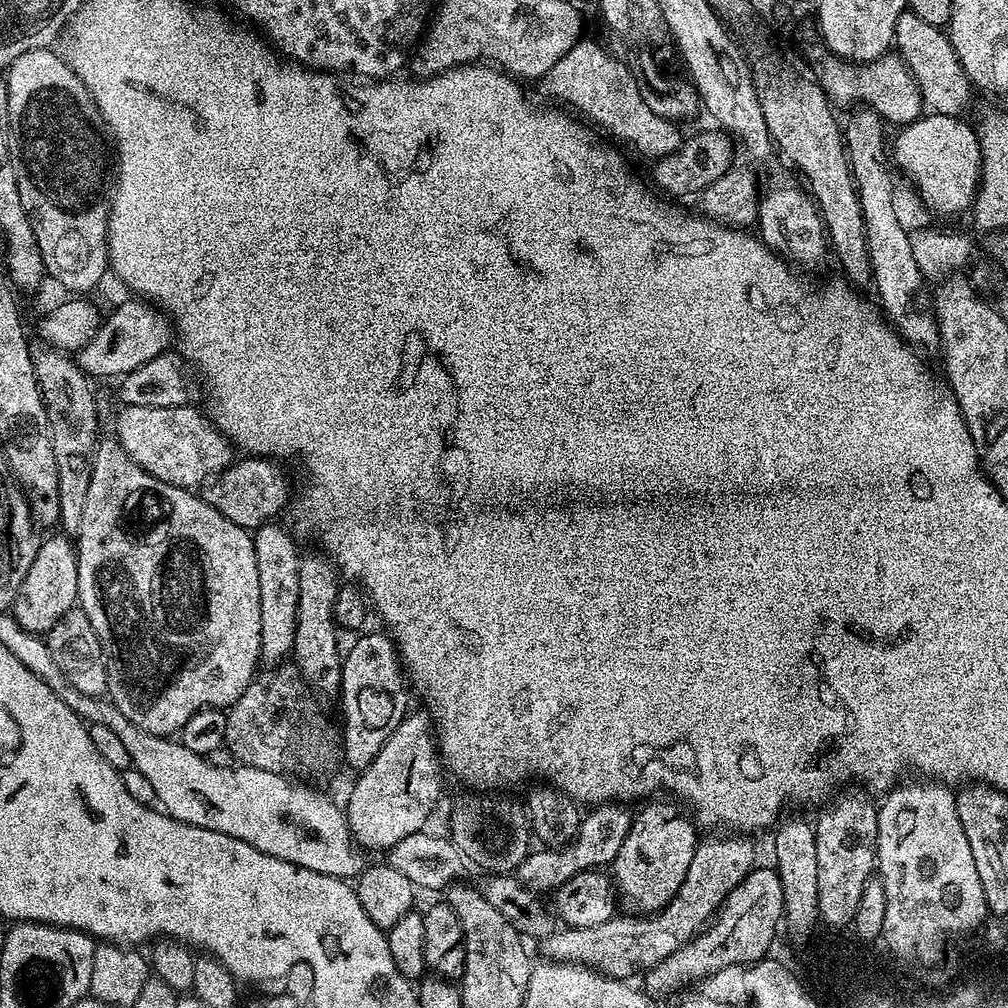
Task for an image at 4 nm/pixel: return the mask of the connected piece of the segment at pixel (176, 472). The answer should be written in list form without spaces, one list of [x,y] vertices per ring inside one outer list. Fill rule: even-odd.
[[[124,406],[116,416],[114,439],[154,478],[170,486],[199,489],[233,463],[233,445],[213,426],[199,407]]]

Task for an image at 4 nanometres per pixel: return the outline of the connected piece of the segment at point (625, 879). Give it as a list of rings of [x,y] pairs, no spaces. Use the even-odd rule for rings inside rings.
[[[637,811],[633,815],[626,839],[610,865],[610,876],[614,881],[619,903],[623,907],[625,904],[629,913],[659,912],[678,892],[678,886],[686,876],[690,858],[694,858],[698,843],[697,825],[691,819],[688,820],[680,814],[651,816],[648,812]]]

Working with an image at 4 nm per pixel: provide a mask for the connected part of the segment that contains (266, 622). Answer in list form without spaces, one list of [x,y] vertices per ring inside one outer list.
[[[264,523],[253,533],[254,562],[258,562],[258,602],[262,610],[260,659],[265,665],[268,663],[272,664],[271,666],[287,661],[294,646],[298,610],[298,570],[302,559],[301,553],[296,553],[295,537],[276,524],[278,523]]]

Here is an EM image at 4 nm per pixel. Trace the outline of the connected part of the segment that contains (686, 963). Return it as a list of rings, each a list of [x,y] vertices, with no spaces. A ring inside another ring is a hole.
[[[753,867],[748,877],[730,890],[714,919],[699,935],[643,973],[643,987],[649,993],[679,993],[684,990],[679,988],[684,988],[711,972],[719,973],[731,964],[755,964],[769,955],[768,947],[776,936],[776,927],[781,927],[784,915],[782,882],[775,867],[760,867]]]

